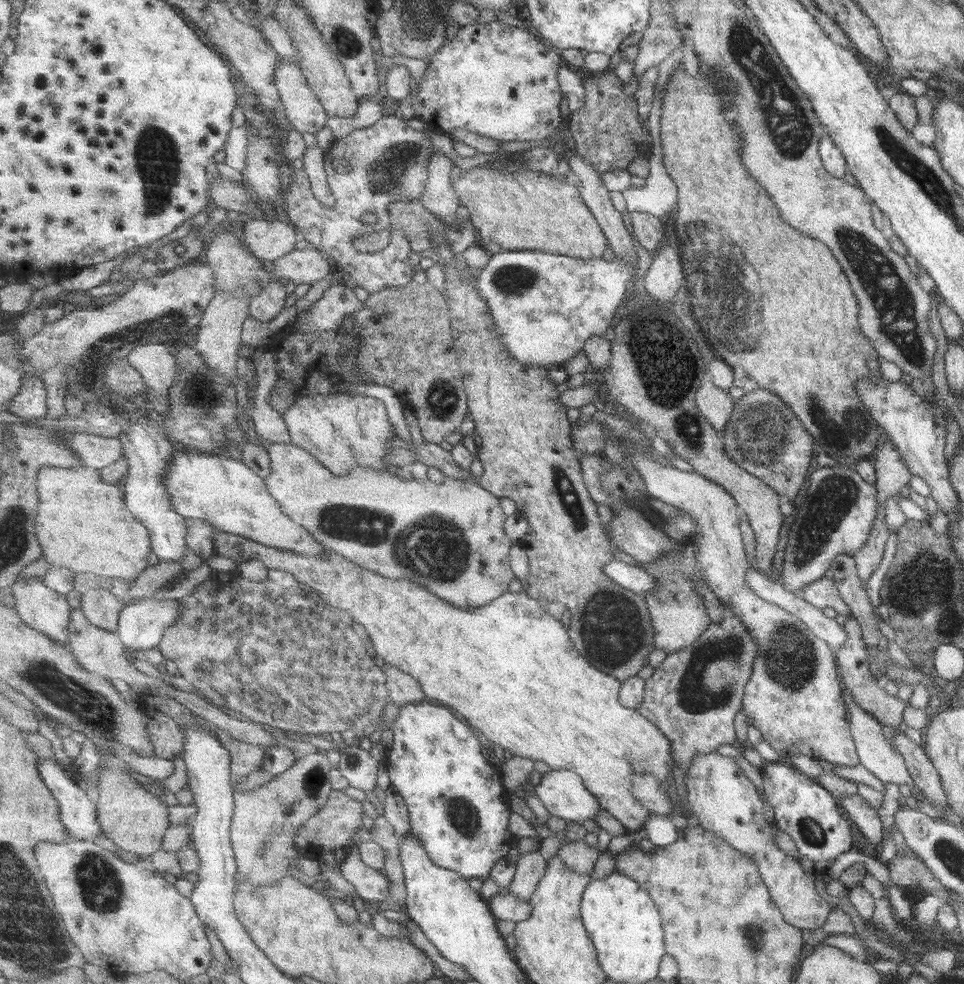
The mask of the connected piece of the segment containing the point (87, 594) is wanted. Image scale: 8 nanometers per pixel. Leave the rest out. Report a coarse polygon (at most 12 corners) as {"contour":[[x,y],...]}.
{"contour":[[108,588],[81,591],[81,609],[95,625],[118,632],[126,606]]}

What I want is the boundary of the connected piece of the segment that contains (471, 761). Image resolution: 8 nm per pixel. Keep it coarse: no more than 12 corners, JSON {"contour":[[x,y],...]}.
{"contour":[[411,703],[388,771],[434,862],[492,877],[505,774],[449,707]]}

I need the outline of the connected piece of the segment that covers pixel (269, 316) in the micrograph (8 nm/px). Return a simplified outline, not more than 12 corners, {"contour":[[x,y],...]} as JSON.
{"contour":[[274,281],[251,301],[252,316],[266,323],[286,308],[286,283]]}

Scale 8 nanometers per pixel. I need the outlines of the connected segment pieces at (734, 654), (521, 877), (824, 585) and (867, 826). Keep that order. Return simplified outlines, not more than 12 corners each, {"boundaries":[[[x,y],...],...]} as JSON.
{"boundaries":[[[725,611],[647,680],[639,711],[696,753],[736,742],[758,643]],[[542,848],[522,855],[512,892],[532,900],[549,864]],[[825,576],[808,584],[803,600],[821,611],[833,608],[850,616],[832,579]],[[858,793],[844,795],[841,810],[870,841],[883,844],[880,817]]]}

